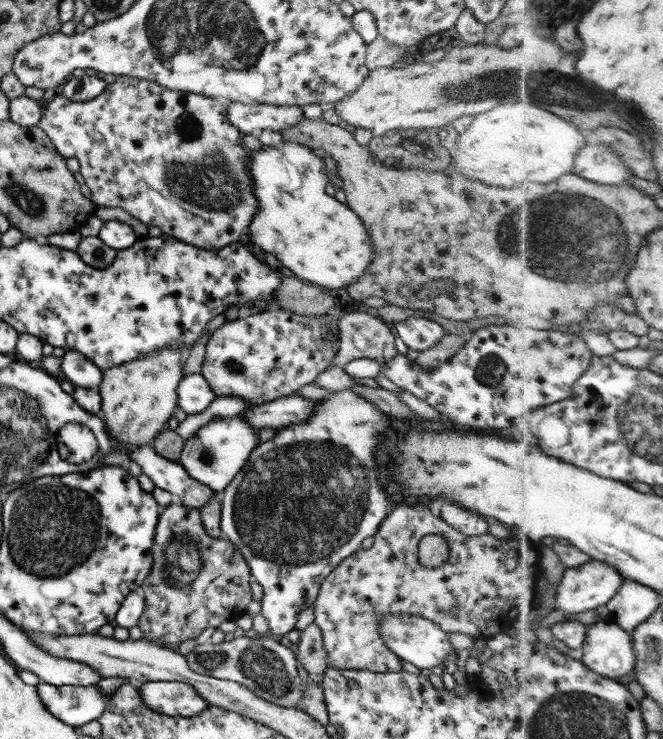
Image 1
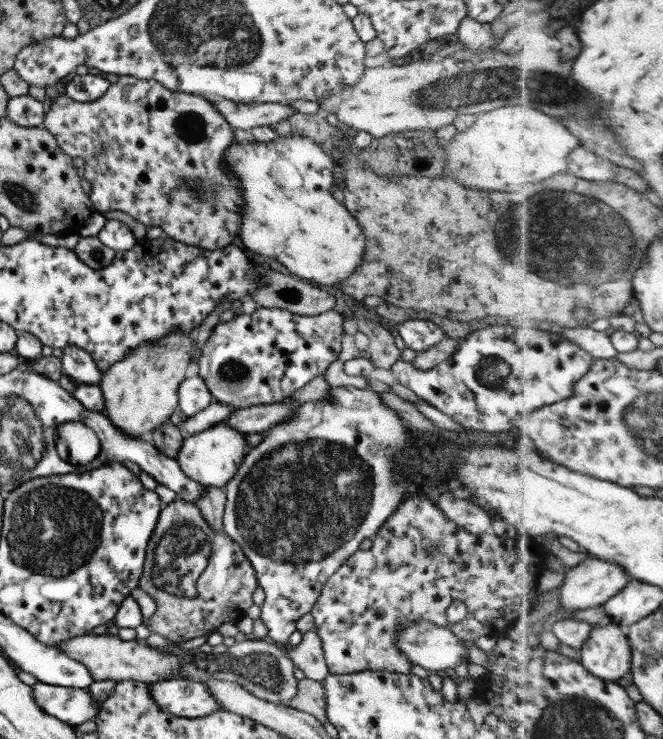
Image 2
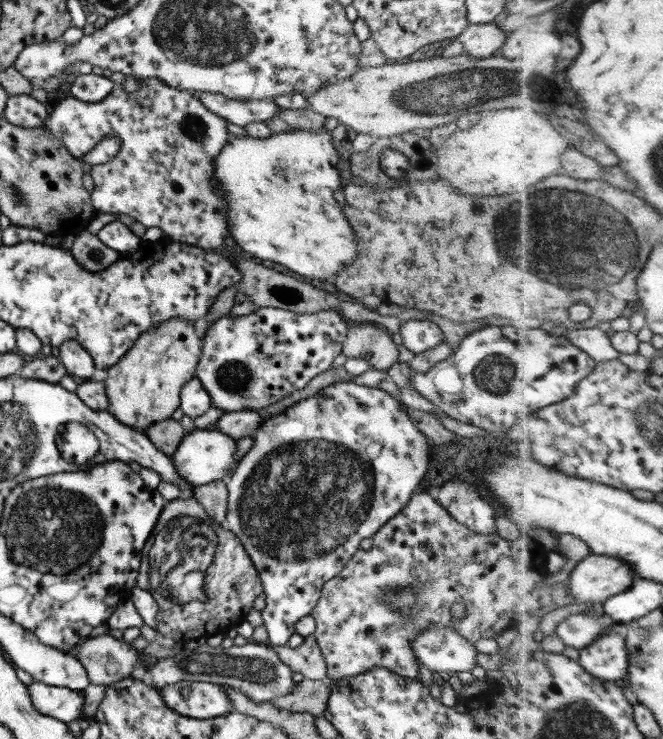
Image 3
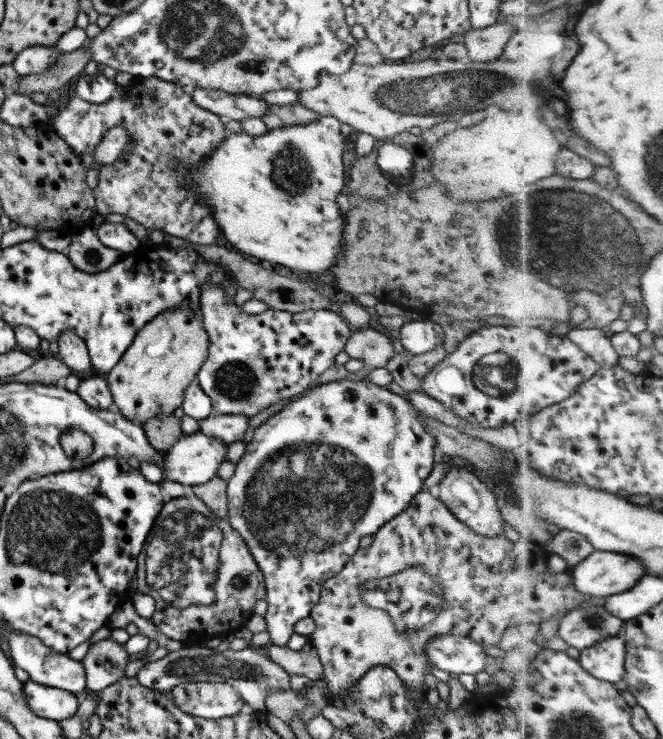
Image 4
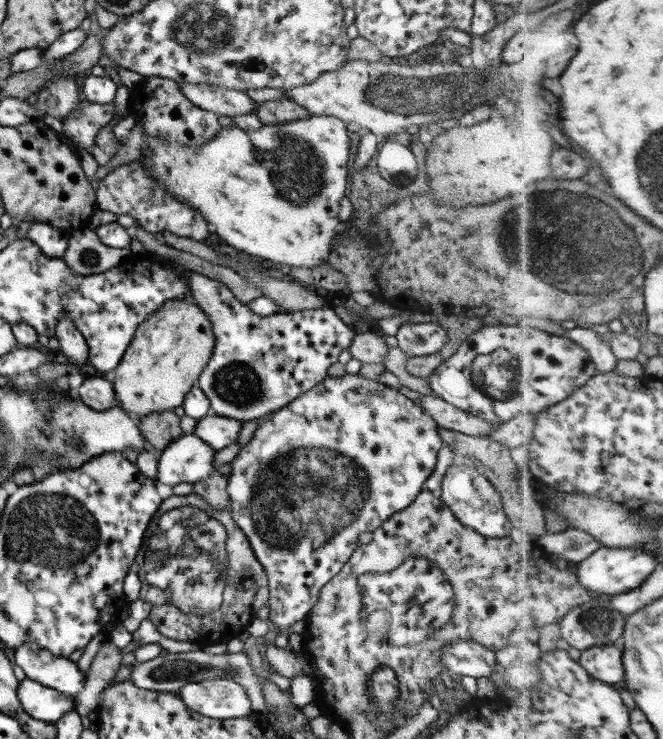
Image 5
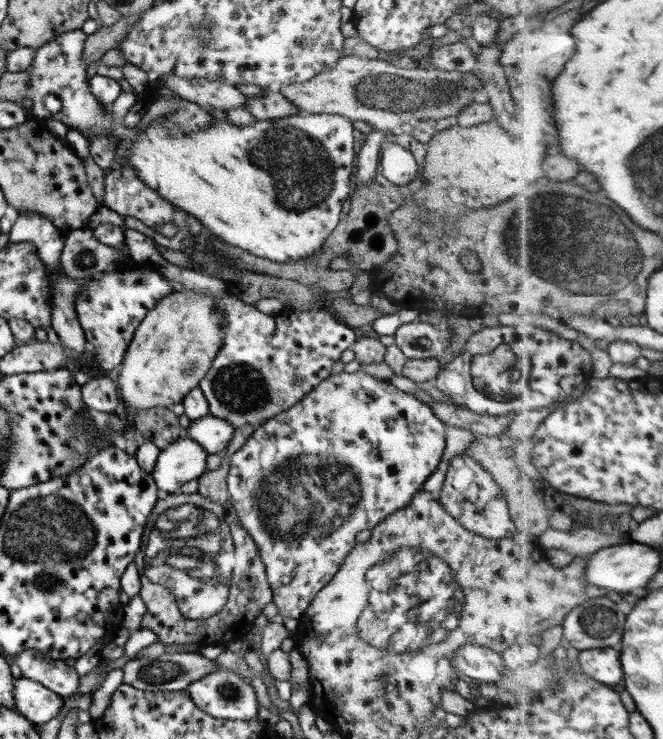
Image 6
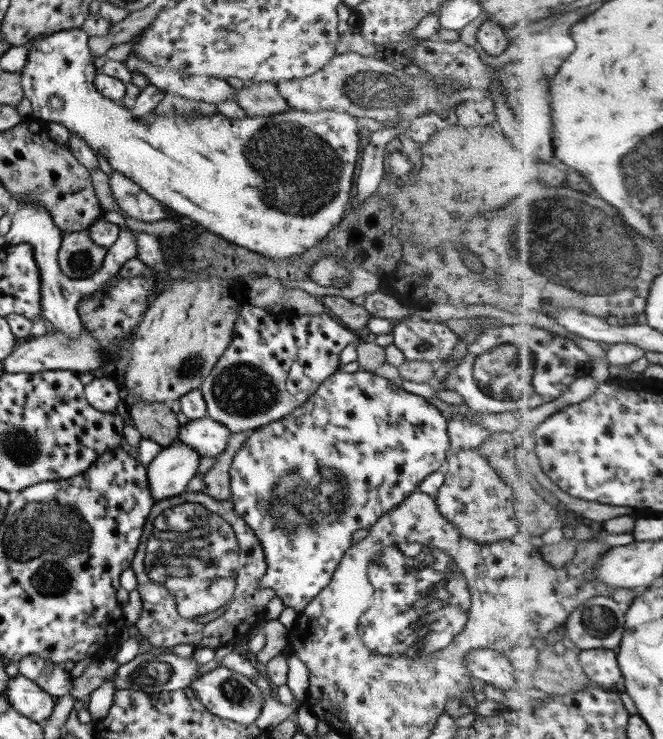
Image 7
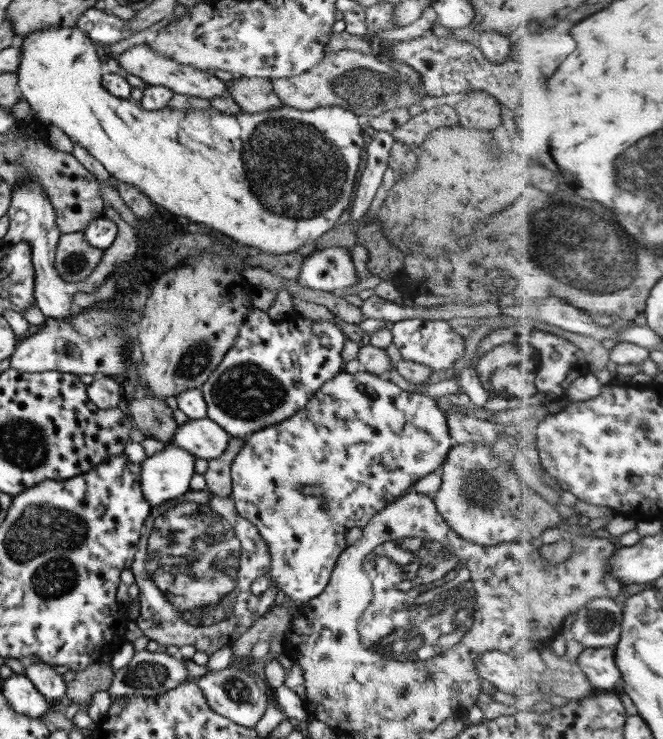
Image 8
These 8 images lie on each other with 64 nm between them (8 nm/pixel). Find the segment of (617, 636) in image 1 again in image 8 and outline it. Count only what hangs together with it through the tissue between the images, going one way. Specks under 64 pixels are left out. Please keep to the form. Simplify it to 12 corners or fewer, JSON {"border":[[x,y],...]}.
{"border":[[586,648],[577,656],[597,688],[624,680],[616,648]]}

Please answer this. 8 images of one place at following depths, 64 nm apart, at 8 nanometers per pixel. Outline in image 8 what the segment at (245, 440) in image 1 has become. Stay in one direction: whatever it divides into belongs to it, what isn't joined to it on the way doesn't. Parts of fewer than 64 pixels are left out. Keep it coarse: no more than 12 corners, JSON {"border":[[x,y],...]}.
{"border":[[171,443],[142,462],[152,509],[190,491],[196,460]]}

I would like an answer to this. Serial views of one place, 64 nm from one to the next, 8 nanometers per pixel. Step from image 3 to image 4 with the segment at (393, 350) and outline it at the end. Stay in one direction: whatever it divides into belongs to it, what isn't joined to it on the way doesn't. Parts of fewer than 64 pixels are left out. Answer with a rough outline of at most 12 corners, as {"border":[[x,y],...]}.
{"border":[[376,329],[349,337],[345,352],[369,368],[384,368],[394,348]]}

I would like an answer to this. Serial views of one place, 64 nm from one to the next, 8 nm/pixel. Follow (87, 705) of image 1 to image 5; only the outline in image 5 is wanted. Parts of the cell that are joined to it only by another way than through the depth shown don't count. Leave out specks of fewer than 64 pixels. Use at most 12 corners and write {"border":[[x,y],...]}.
{"border":[[28,677],[18,700],[26,714],[55,723],[76,708],[66,696]]}

